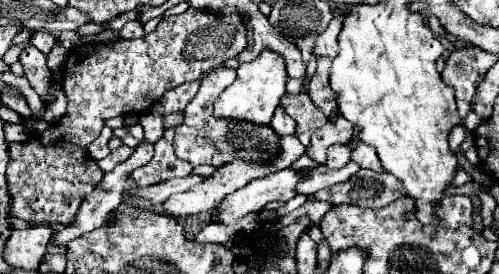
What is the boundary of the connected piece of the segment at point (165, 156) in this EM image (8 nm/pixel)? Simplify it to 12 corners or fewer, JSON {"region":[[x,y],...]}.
{"region":[[161,136],[147,166],[129,176],[137,186],[189,176],[193,166],[173,154]]}

